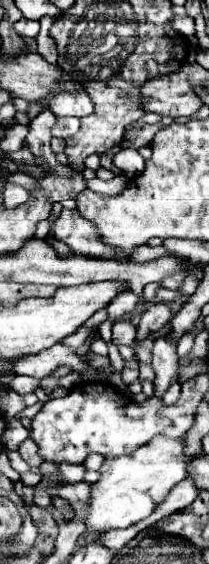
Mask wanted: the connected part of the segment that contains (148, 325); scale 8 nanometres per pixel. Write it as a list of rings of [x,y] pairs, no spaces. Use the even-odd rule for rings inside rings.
[[[153,304],[153,306],[149,306],[143,312],[143,318],[141,318],[139,326],[137,326],[137,338],[135,338],[133,348],[139,342],[143,342],[145,338],[149,338],[151,334],[159,332],[171,320],[171,316],[173,316],[173,310],[167,304]]]

